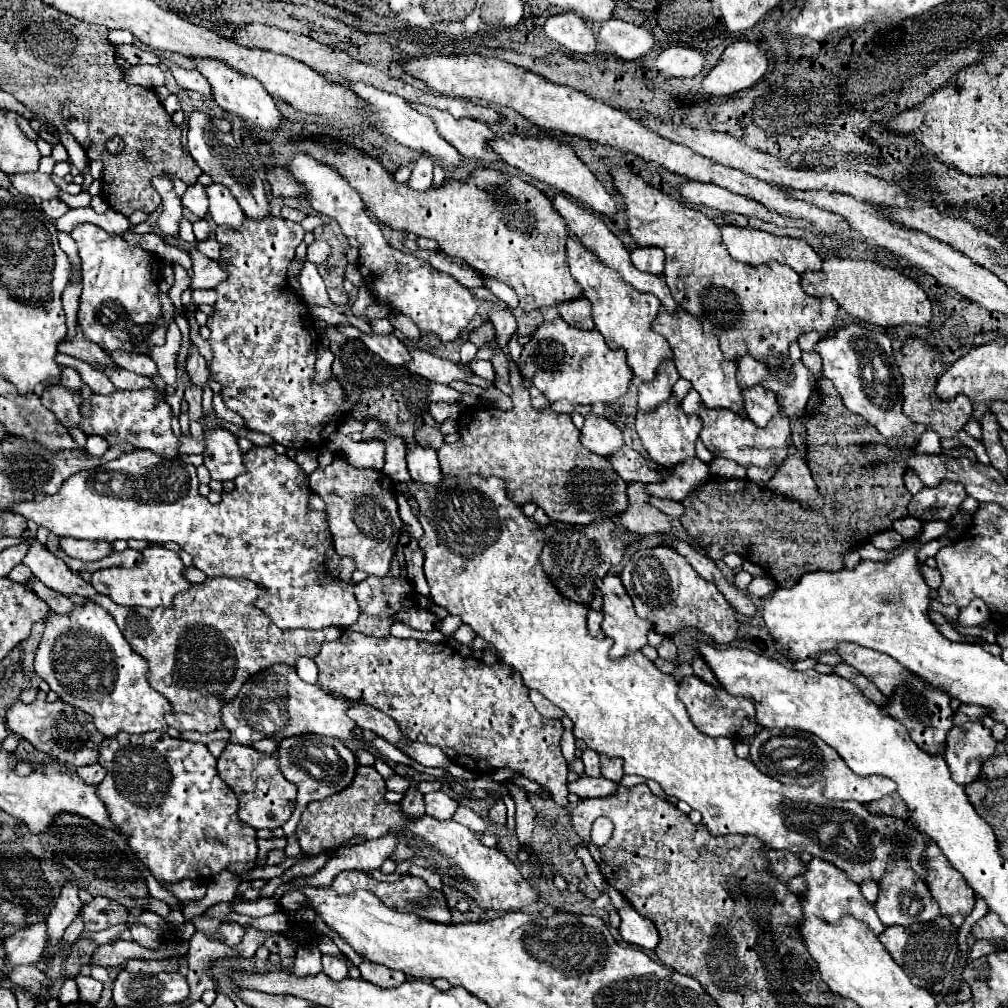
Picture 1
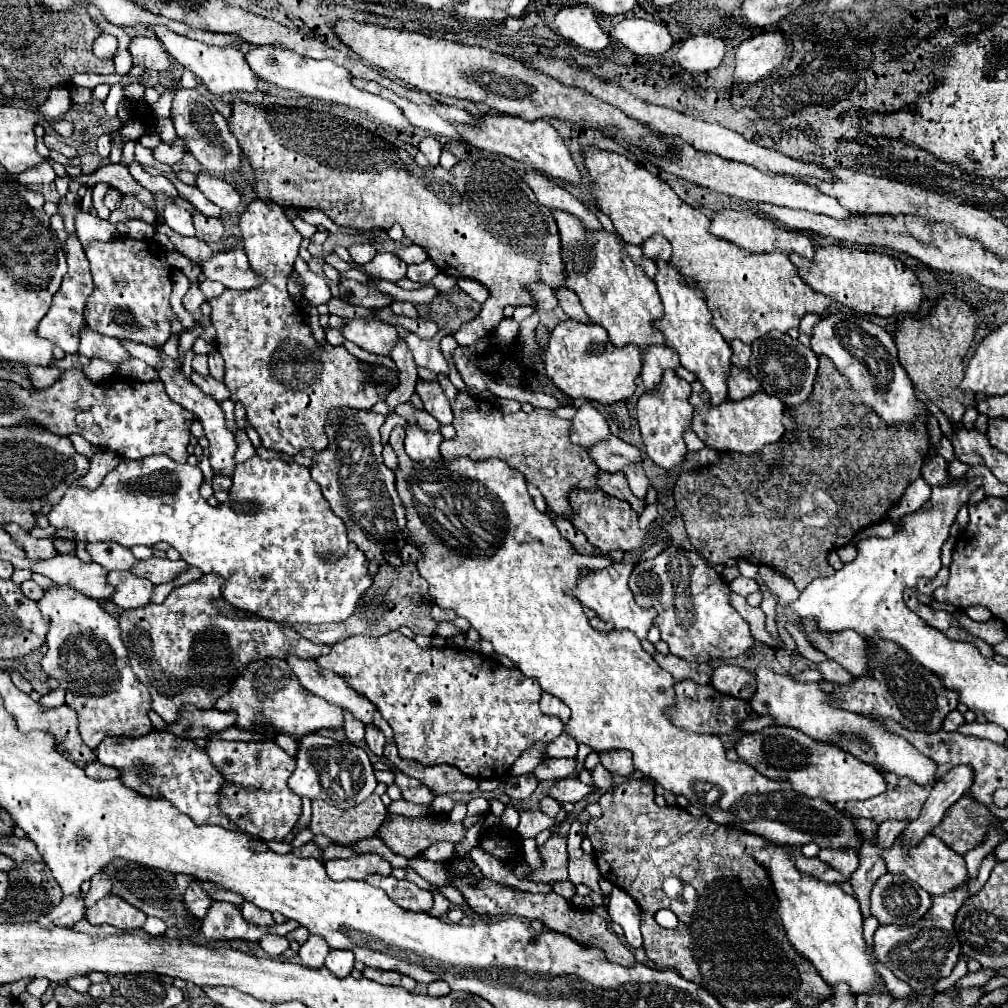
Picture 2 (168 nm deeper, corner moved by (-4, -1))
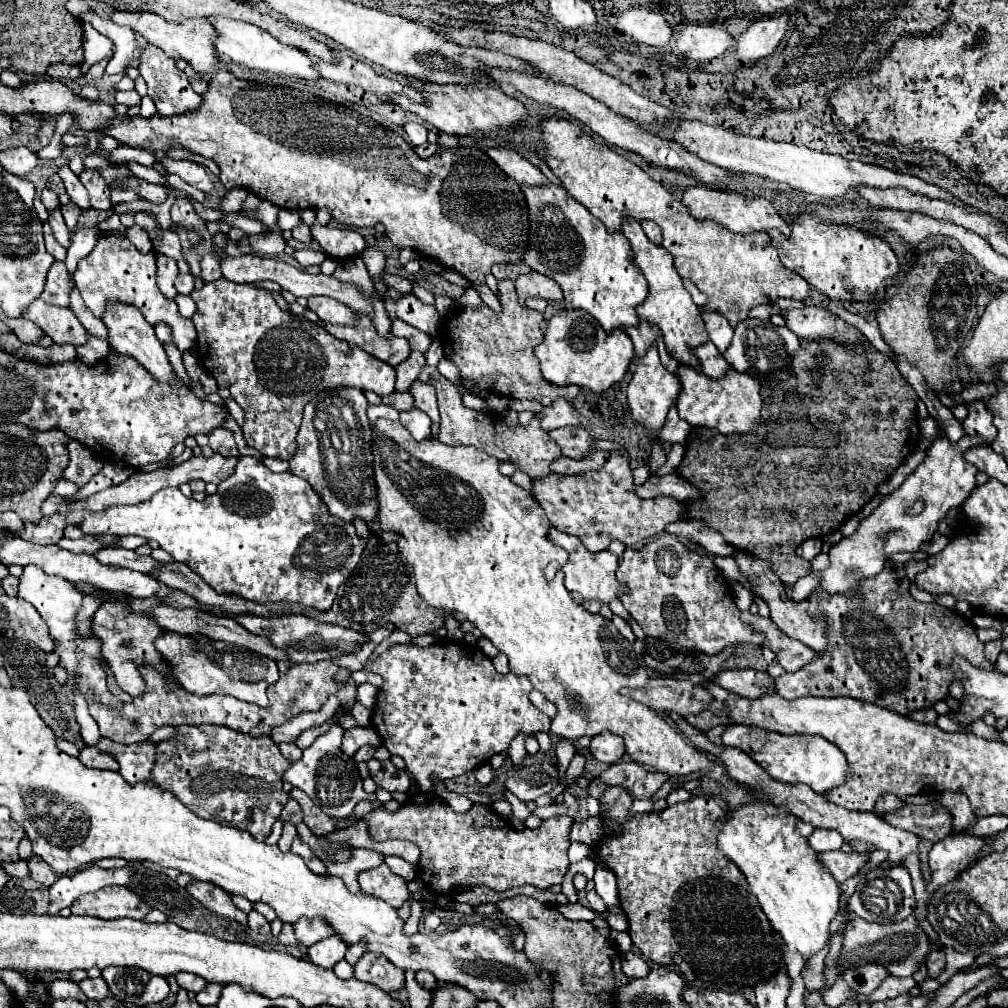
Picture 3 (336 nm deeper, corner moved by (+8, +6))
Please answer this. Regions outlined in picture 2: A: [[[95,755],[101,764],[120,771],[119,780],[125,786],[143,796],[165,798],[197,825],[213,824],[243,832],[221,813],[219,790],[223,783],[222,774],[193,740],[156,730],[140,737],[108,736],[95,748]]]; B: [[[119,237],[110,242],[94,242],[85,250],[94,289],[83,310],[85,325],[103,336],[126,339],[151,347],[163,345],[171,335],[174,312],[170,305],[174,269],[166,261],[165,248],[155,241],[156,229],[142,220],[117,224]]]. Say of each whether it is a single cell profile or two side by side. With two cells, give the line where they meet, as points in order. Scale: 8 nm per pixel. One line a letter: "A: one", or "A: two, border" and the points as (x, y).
A: one
B: two, border (119, 237), (137, 239), (154, 239)

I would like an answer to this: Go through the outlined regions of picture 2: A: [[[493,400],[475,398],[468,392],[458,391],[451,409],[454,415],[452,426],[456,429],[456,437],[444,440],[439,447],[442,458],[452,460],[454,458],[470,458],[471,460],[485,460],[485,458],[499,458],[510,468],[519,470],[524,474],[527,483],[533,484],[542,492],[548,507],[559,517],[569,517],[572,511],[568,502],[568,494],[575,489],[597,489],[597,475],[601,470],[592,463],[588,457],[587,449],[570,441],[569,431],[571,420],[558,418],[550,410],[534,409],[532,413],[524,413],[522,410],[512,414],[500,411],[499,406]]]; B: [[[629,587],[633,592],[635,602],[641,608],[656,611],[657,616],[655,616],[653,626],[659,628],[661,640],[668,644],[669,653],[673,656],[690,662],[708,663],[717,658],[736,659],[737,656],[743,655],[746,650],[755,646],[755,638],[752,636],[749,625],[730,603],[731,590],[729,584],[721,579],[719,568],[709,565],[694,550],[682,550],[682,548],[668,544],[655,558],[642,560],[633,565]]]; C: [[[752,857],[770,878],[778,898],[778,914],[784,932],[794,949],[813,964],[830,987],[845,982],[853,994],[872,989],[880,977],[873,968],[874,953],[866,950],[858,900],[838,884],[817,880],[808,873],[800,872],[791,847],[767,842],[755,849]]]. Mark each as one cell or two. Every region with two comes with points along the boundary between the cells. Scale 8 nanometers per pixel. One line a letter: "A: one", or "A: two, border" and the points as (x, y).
A: one
B: one
C: one

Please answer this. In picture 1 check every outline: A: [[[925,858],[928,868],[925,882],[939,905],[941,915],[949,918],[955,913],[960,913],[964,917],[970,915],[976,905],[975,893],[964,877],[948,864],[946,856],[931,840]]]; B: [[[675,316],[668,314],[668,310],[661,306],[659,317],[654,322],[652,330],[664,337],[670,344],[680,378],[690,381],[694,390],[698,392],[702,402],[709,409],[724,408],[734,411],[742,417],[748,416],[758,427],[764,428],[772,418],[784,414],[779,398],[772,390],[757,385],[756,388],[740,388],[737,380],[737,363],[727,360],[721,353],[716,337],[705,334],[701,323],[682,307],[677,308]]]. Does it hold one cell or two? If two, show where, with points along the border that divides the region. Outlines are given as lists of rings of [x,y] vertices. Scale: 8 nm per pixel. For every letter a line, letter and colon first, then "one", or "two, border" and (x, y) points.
A: one
B: two, border (741, 388), (743, 404), (747, 415)

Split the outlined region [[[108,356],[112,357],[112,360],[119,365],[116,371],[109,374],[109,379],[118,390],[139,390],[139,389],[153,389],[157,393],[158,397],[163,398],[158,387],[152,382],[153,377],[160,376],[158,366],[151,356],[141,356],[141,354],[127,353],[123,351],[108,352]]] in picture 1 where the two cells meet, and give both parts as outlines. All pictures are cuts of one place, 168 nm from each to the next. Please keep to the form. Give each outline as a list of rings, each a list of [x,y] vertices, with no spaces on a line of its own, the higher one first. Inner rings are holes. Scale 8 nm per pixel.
[[[123,351],[108,352],[108,356],[112,357],[112,360],[127,371],[136,373],[137,375],[143,375],[149,378],[160,376],[158,366],[151,356],[141,356],[141,354],[127,353]]]
[[[118,368],[109,374],[109,379],[118,390],[139,390],[139,389],[153,389],[158,397],[163,398],[158,387],[152,382],[152,378],[137,375],[134,372]]]

